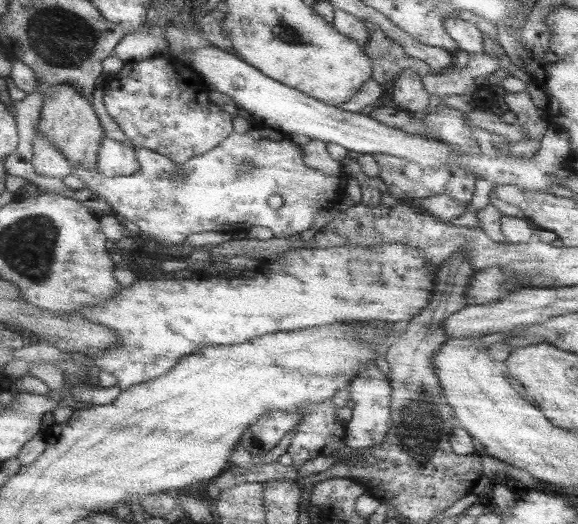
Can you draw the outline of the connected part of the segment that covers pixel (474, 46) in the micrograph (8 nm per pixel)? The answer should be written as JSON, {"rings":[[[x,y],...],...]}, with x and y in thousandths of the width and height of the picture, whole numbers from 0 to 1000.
{"rings":[[[773,31],[770,55],[777,69],[791,80],[794,94],[804,95],[815,109],[841,101],[841,69],[827,53],[822,36],[808,40]]]}

